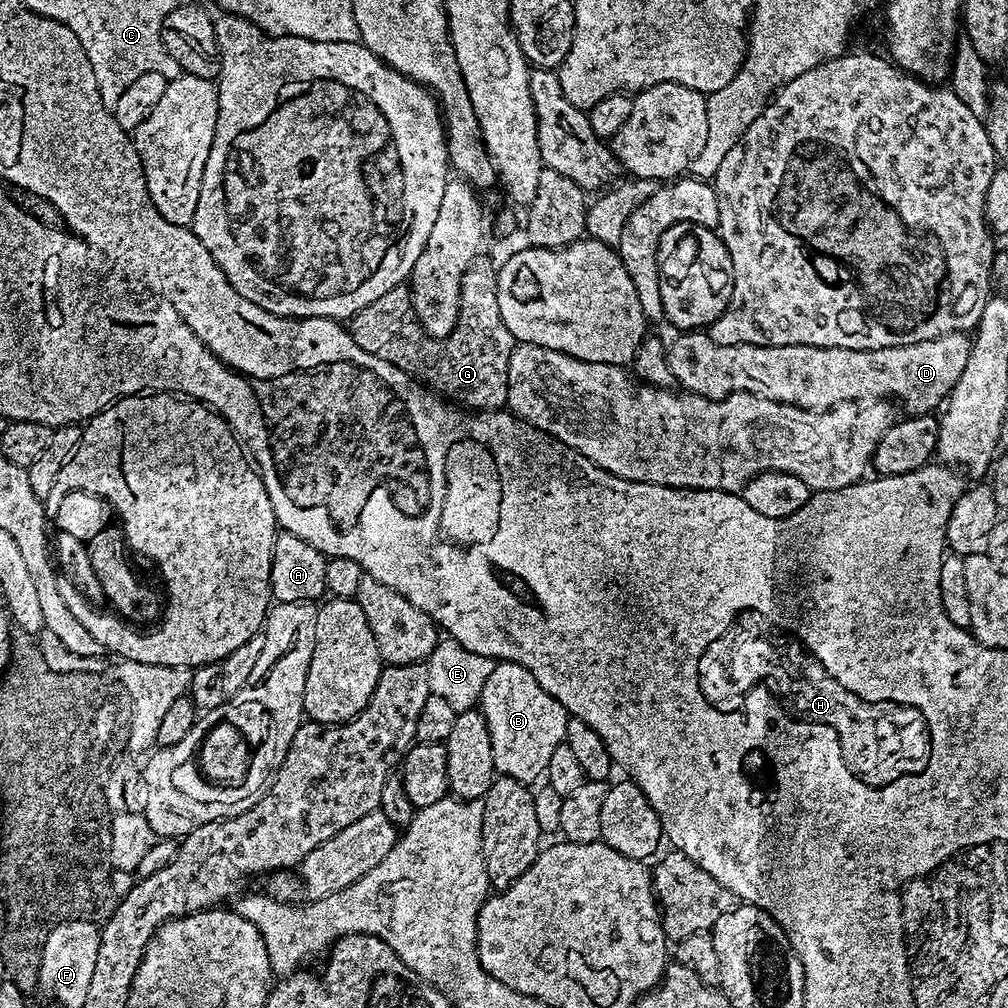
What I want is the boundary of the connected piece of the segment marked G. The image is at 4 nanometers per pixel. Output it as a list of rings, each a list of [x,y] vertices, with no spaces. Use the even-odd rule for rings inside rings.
[[[401,286],[374,298],[370,306],[351,317],[350,335],[366,354],[401,368],[431,391],[465,404],[468,410],[494,412],[507,405],[510,354],[518,341],[502,322],[498,292],[460,292],[460,313],[454,330],[445,340],[435,340],[416,323],[409,289]]]

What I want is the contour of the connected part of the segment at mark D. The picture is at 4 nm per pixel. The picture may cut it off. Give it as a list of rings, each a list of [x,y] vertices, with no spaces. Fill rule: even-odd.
[[[688,330],[671,345],[667,345],[668,365],[672,378],[681,389],[711,400],[722,400],[731,392],[749,392],[774,402],[793,404],[799,408],[823,410],[833,408],[846,400],[863,401],[865,398],[887,398],[904,403],[904,412],[922,416],[941,407],[942,401],[962,378],[966,362],[972,353],[973,341],[965,333],[951,332],[926,342],[914,342],[910,346],[894,346],[882,350],[846,350],[845,348],[819,348],[818,346],[718,346],[704,330]]]

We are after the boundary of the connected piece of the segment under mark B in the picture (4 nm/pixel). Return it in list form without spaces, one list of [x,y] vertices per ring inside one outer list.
[[[496,662],[486,678],[478,697],[478,711],[486,718],[486,726],[490,734],[490,746],[494,750],[494,766],[500,776],[509,776],[520,781],[521,784],[531,785],[531,780],[536,780],[545,775],[550,762],[550,754],[559,744],[564,743],[566,726],[569,722],[568,711],[546,690],[542,690],[540,683],[520,664],[509,664],[507,662]]]

